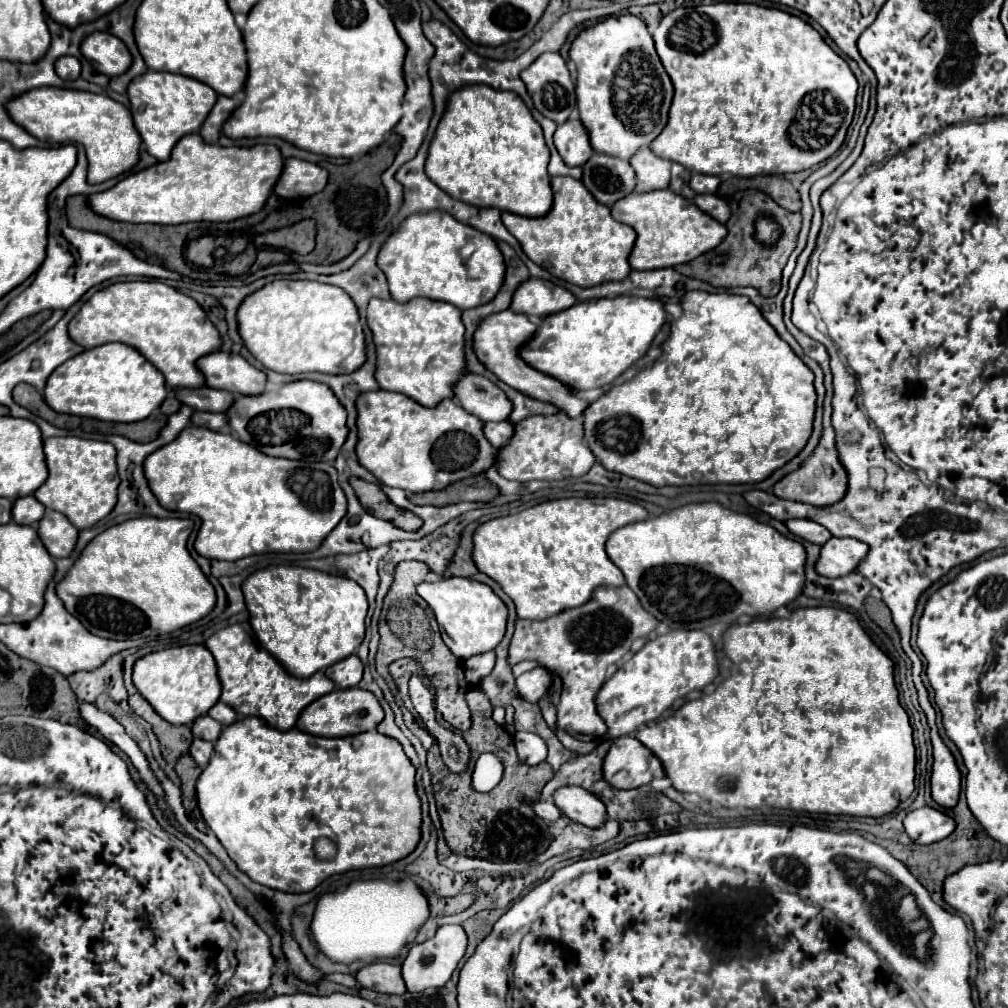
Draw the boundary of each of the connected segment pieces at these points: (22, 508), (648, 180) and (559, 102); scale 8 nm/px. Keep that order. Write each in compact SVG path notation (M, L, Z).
M32 496L16 498L12 504L12 518L16 524L36 524L44 514L44 506Z
M640 148L636 156L630 160L634 172L636 172L636 192L648 192L648 190L660 190L668 188L668 182L671 180L672 171L675 165L678 165L679 175L682 167L682 176L693 175L697 172L690 172L684 166L666 158L656 156L648 148Z
M548 52L538 56L524 72L522 80L534 100L534 106L556 124L562 124L570 118L570 114L576 110L576 94L574 94L574 82L570 80L570 72L564 64L564 58L558 52Z

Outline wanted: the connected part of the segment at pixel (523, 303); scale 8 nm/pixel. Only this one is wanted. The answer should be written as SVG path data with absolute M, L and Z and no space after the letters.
M528 278L516 288L510 310L526 314L530 318L534 316L544 318L544 316L562 312L572 304L576 304L576 298L566 288L550 280Z

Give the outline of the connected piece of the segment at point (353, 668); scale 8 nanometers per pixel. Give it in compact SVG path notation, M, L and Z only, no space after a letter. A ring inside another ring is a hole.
M356 654L328 666L324 672L326 676L338 686L338 688L352 688L358 686L358 682L362 680L362 662Z

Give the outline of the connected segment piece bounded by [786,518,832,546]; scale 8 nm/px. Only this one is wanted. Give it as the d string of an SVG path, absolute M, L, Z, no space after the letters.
M792 518L786 522L786 526L792 534L796 534L812 544L818 544L818 546L822 546L832 536L824 526L812 522L812 520L806 520L806 518Z

